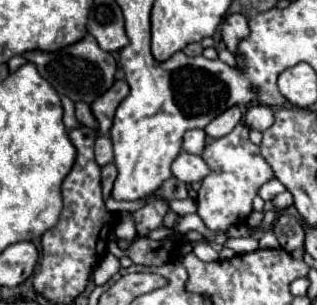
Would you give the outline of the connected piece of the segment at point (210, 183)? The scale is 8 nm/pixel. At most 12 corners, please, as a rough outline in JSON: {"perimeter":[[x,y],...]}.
{"perimeter":[[238,123],[210,143],[198,215],[212,231],[246,223],[274,179]]}

